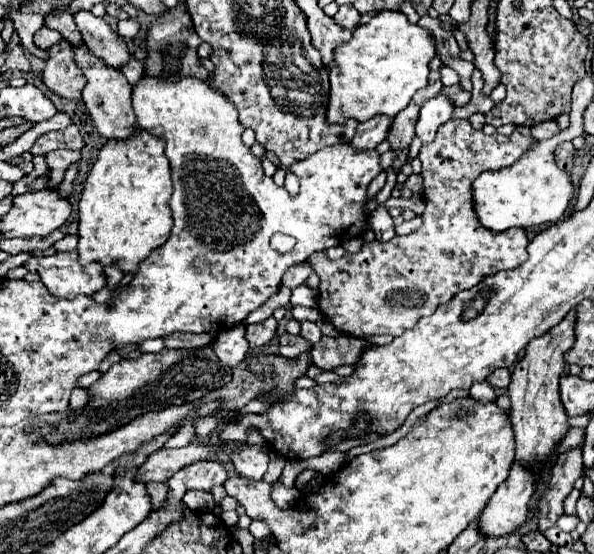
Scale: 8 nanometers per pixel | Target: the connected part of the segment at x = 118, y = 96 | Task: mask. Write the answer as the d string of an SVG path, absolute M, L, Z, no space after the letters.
M74 47L74 55L78 65L82 65L82 71L86 73L86 89L82 91L82 101L88 107L88 113L98 129L98 133L106 139L128 139L134 135L134 131L138 129L136 123L136 115L132 111L132 87L126 81L126 77L122 73L114 73L114 69L106 69L106 65L102 65L102 61L98 61L90 49L82 47Z

